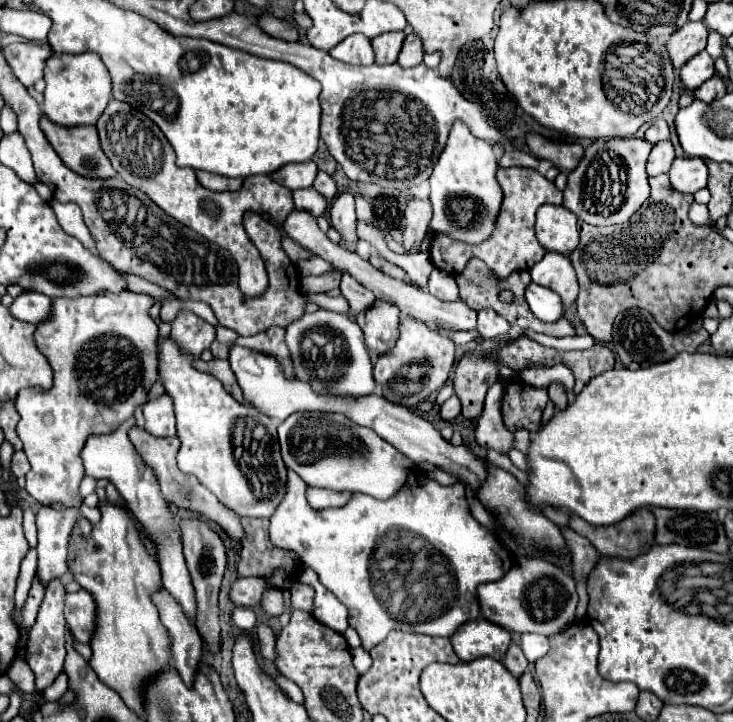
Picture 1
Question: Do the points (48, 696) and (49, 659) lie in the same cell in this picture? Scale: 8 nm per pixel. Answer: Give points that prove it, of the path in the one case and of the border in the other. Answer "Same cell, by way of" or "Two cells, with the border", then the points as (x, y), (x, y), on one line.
Two cells, with the border (40, 694), (46, 688), (48, 688), (54, 683), (54, 681), (62, 671)

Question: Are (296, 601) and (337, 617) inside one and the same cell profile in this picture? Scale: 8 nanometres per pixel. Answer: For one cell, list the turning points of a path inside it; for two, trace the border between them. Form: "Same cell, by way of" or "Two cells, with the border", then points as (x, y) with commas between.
Two cells, with the border (297, 580), (303, 582), (304, 584), (310, 585), (315, 590), (313, 614)

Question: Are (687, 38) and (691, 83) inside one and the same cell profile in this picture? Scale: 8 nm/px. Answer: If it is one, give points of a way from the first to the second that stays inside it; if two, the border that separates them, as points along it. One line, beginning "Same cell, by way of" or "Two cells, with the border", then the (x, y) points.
Two cells, with the border (677, 71), (687, 61), (690, 61), (695, 55), (705, 50)

